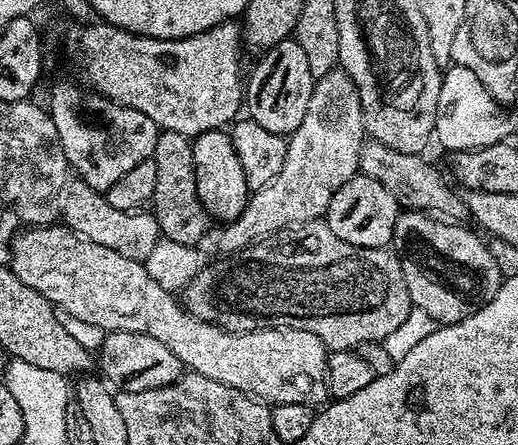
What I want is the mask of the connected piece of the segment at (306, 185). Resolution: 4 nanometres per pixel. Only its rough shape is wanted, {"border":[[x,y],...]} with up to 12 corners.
{"border":[[313,83],[280,172],[223,227],[226,255],[319,219],[359,173],[361,89]]}

